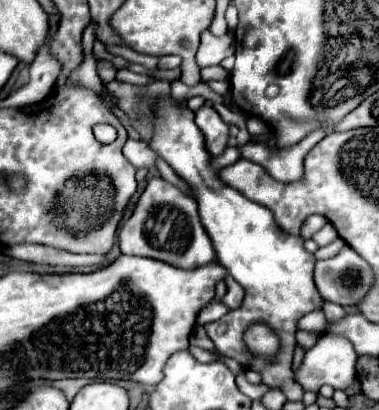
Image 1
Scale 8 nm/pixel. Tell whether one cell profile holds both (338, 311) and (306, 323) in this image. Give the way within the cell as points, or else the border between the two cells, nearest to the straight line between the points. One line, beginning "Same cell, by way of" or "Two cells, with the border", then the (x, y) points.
Two cells, with the border (321, 309), (322, 312), (324, 312), (325, 314), (327, 322)

